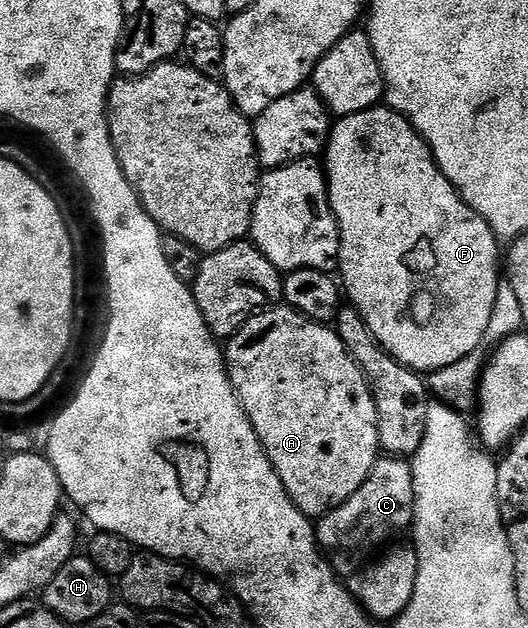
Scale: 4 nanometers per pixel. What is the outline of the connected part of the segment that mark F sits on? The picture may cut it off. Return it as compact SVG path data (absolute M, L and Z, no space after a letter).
M375 107L368 111L360 111L356 115L339 117L333 122L330 140L326 142L324 150L324 172L326 175L326 192L330 194L330 206L334 218L338 220L338 234L340 235L340 276L344 286L345 296L349 304L358 310L358 314L368 323L372 335L384 346L401 365L408 366L415 373L429 375L438 369L448 367L452 363L460 363L460 359L475 356L479 352L478 344L487 340L490 332L492 311L498 308L496 303L497 289L500 282L500 257L498 261L499 238L494 236L488 223L464 203L464 199L452 187L452 183L440 171L436 159L423 137L412 127L412 123L401 113L389 107Z

